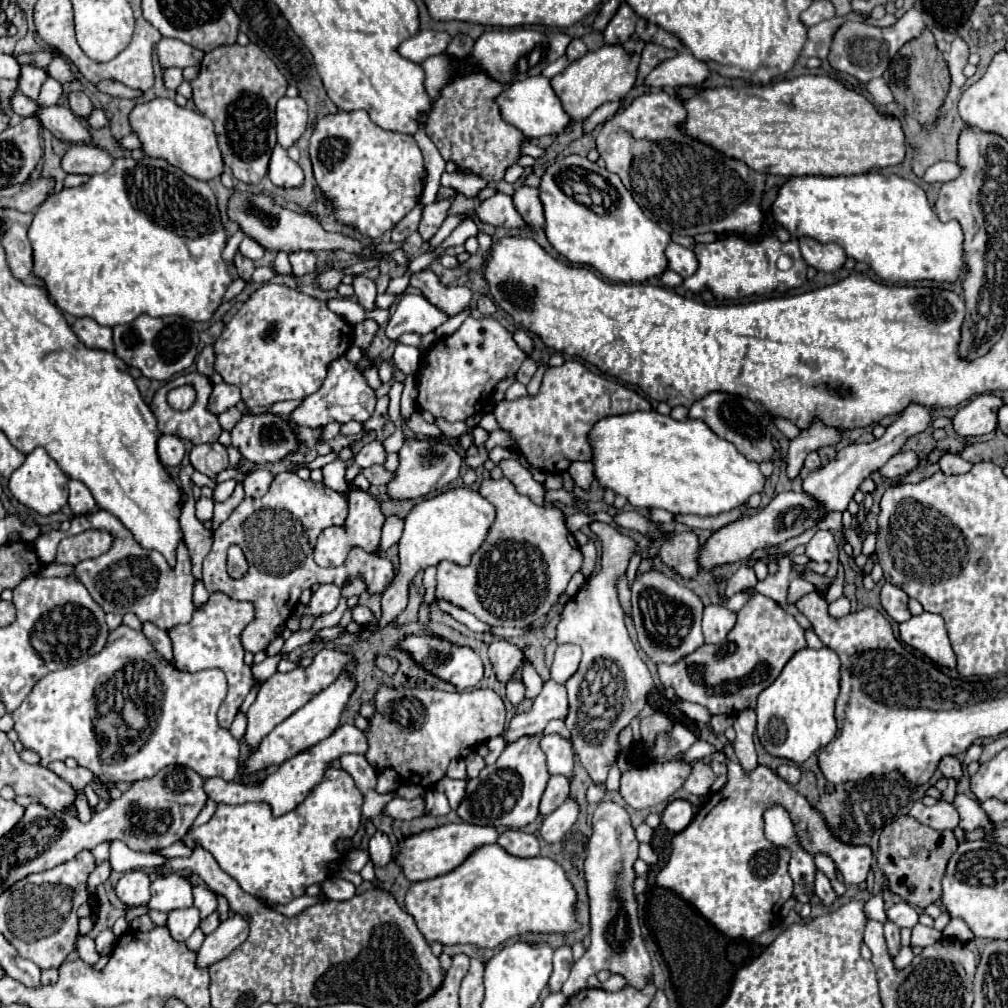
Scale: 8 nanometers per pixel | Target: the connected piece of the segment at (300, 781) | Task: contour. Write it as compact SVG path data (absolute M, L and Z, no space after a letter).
M341 725L335 729L335 733L331 733L331 737L319 741L317 745L313 745L311 749L305 749L301 753L297 753L295 757L287 759L285 763L281 763L273 773L269 773L263 781L247 785L247 783L227 783L219 777L213 779L205 779L205 793L209 799L213 799L217 805L227 803L227 805L239 805L239 803L267 803L273 811L275 817L289 813L293 809L297 809L297 805L301 805L307 797L307 793L311 793L311 789L315 789L315 785L319 785L319 781L323 781L327 769L333 765L333 761L337 761L343 753L367 753L367 737L363 731L359 731L355 725Z

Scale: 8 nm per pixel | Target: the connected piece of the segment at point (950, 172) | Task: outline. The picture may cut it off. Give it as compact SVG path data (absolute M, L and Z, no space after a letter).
M939 161L935 163L933 167L929 167L923 175L923 179L927 183L933 183L933 181L939 181L939 183L947 183L947 181L953 181L955 177L959 177L963 169L959 169L959 163L949 163L949 161Z

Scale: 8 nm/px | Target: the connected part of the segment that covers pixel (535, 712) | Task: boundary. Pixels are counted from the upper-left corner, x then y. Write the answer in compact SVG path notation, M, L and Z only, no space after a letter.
M545 681L541 693L533 699L533 705L525 713L517 713L511 725L503 731L505 743L515 743L519 737L543 733L551 719L565 719L567 715L567 691L561 683Z

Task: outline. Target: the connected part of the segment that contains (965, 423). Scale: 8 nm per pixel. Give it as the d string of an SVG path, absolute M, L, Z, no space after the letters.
M977 395L953 417L953 429L961 437L989 435L997 427L997 409L1003 401L995 395Z

